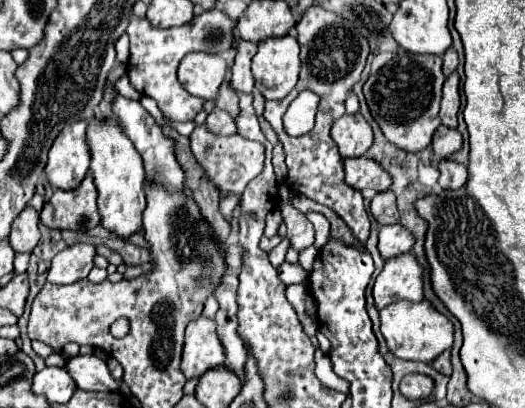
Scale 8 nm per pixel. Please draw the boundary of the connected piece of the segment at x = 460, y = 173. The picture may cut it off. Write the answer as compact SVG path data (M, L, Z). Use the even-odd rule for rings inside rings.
M440 161L440 179L438 185L442 189L460 189L466 185L468 179L468 171L464 165L456 163L456 161Z

